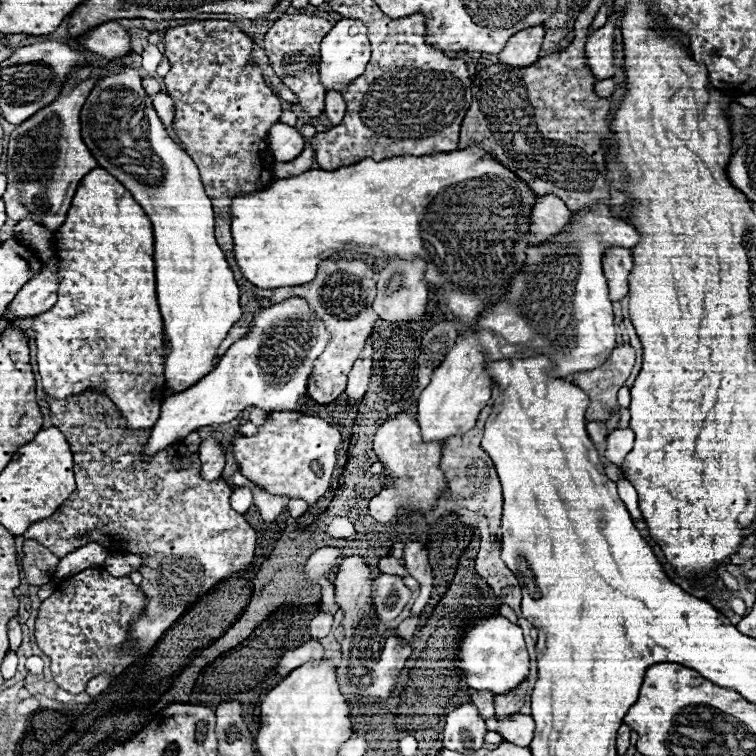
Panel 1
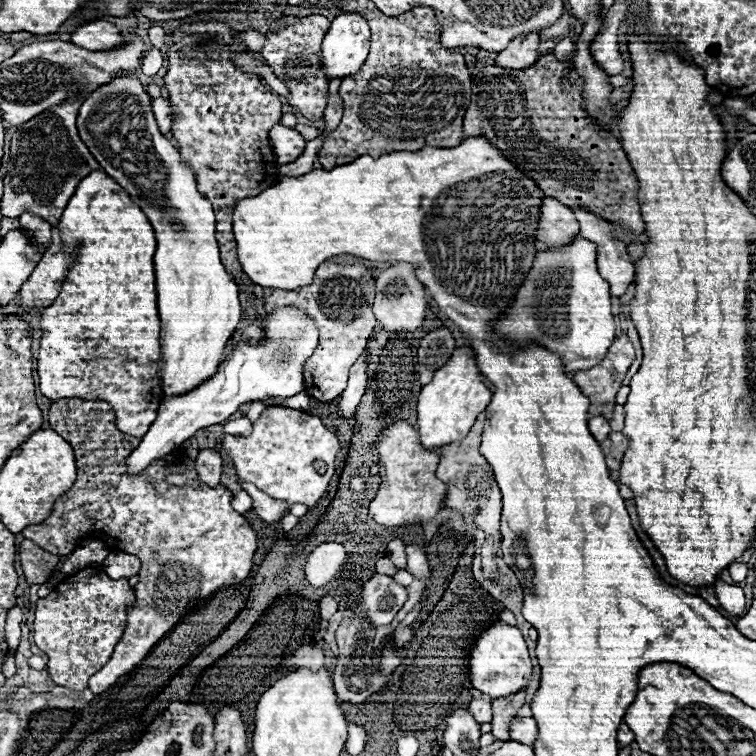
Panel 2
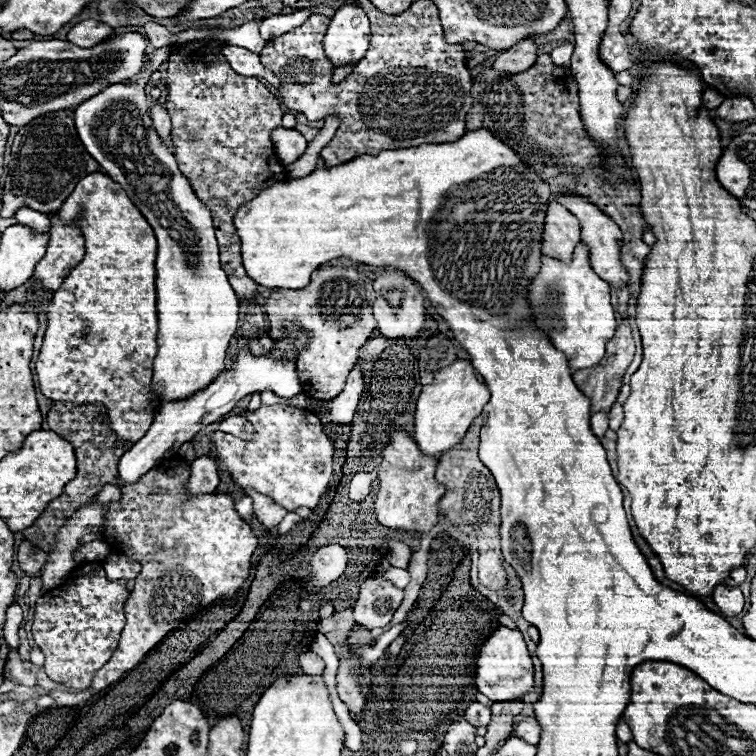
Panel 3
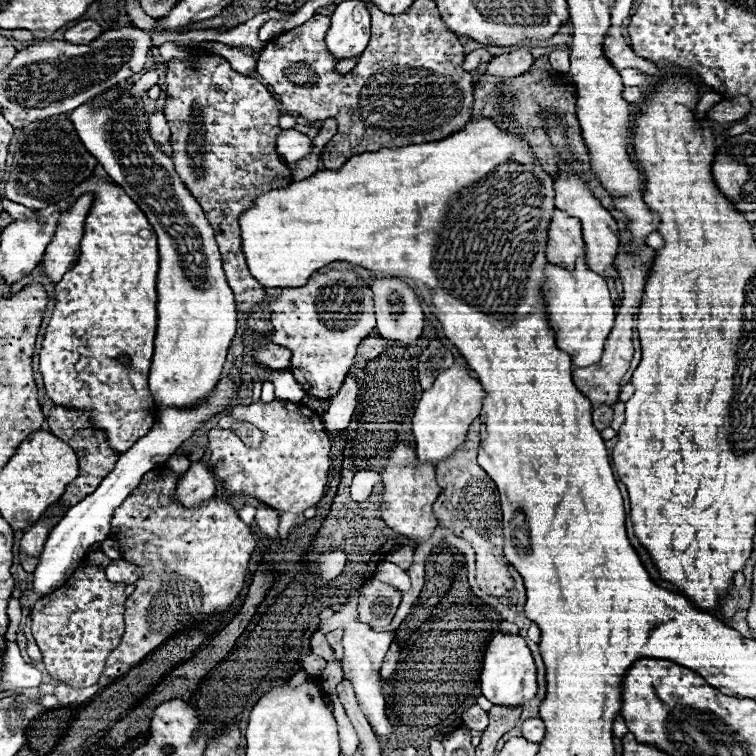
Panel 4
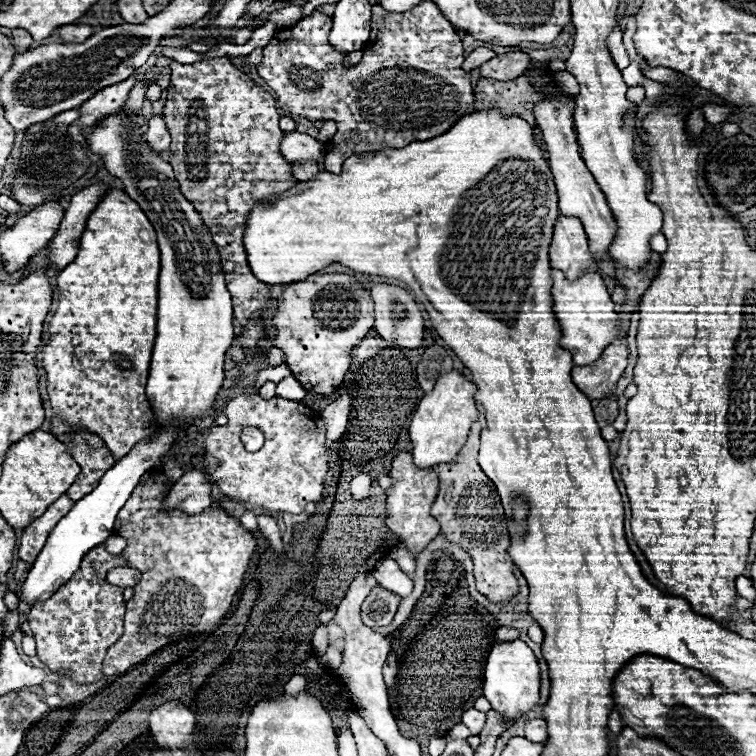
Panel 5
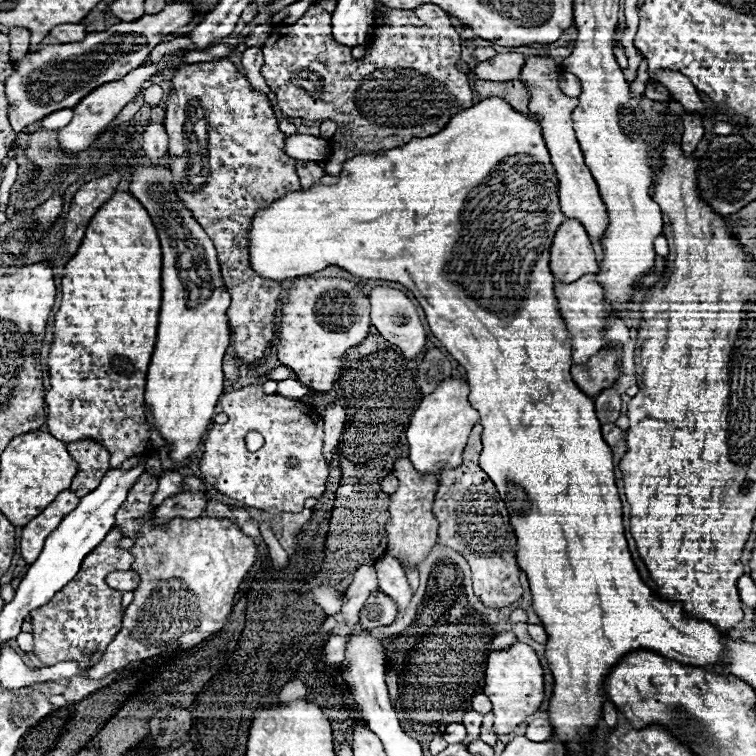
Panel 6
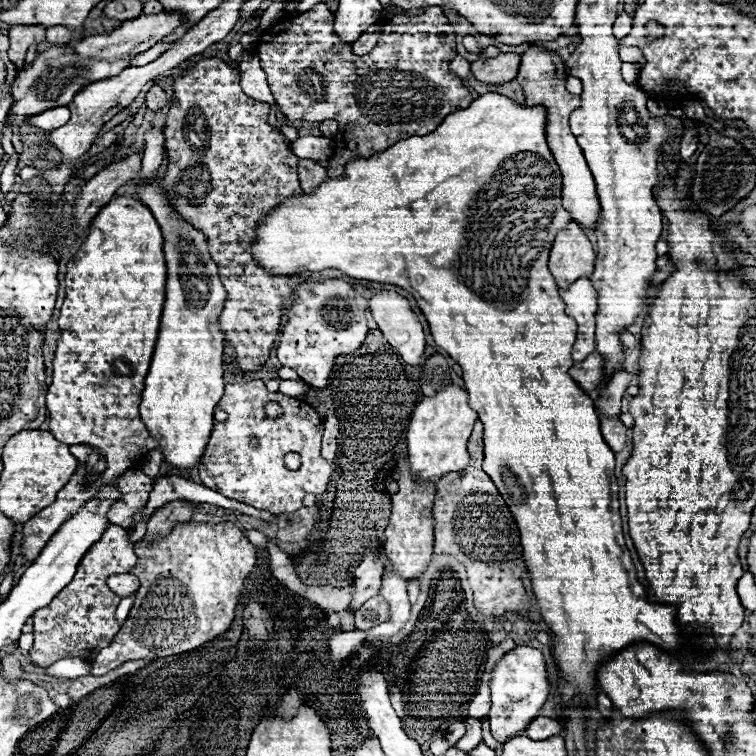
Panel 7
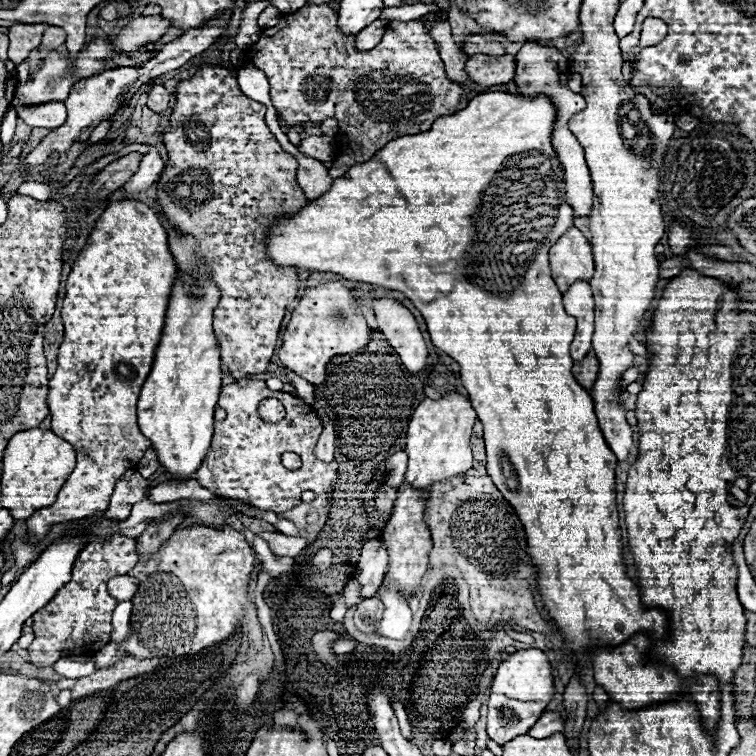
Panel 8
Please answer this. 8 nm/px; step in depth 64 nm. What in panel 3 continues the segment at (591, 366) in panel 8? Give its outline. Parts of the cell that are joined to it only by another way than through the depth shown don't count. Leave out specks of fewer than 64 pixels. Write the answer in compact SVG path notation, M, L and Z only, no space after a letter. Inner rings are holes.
M622 318L620 324L618 324L618 328L616 328L616 334L606 344L606 356L604 356L604 360L600 360L592 368L576 370L572 374L576 386L584 392L584 396L588 396L592 400L592 412L610 410L612 408L612 404L616 402L616 396L620 392L620 386L622 386L622 376L624 376L626 368L630 366L632 358L634 358L634 340L632 340L632 330L630 330L630 320Z

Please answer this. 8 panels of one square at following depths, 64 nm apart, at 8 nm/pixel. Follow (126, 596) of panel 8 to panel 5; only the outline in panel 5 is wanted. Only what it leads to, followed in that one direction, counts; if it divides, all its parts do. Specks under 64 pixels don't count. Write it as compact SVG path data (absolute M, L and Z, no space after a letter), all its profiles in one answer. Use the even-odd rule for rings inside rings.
M130 566L112 568L108 572L106 580L108 580L108 584L118 586L118 588L134 588L138 584L138 580L140 580L140 572L136 568L130 568Z

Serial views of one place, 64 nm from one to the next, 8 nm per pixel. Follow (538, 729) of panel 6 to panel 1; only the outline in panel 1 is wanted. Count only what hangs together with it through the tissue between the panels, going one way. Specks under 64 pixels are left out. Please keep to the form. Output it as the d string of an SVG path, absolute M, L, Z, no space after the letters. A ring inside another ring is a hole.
M512 714L506 716L504 720L488 718L486 728L502 734L506 742L512 742L516 746L530 746L534 738L534 720L532 716L524 716L524 714Z

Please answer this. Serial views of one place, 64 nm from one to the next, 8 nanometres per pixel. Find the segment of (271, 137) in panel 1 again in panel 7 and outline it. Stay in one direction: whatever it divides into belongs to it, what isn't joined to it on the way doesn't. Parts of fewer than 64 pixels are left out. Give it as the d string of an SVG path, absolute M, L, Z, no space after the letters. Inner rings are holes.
M300 136L292 144L292 154L306 160L326 162L332 156L332 140L324 136Z

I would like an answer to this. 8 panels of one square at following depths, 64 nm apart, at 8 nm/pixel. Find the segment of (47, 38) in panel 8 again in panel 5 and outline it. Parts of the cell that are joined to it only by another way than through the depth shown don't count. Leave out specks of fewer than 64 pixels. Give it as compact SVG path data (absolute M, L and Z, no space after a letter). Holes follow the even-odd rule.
M68 24L68 26L60 26L58 34L62 38L62 42L84 42L88 36L94 34L92 26L86 24Z

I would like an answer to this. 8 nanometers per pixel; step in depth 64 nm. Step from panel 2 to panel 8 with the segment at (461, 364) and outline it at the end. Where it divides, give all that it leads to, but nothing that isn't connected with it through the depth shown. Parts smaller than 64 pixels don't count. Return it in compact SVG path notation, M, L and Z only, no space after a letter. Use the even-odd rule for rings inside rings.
M448 394L440 400L422 400L412 414L406 430L406 454L408 470L404 480L414 488L430 488L434 482L444 482L460 476L472 468L470 432L476 420L472 404L460 394Z

